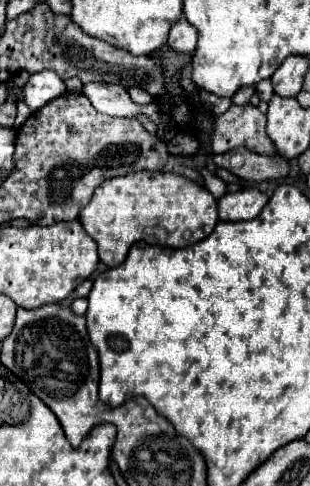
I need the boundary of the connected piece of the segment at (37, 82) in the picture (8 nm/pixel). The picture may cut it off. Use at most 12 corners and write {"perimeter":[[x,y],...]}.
{"perimeter":[[32,73],[24,101],[32,111],[64,93],[64,81],[54,73]]}

